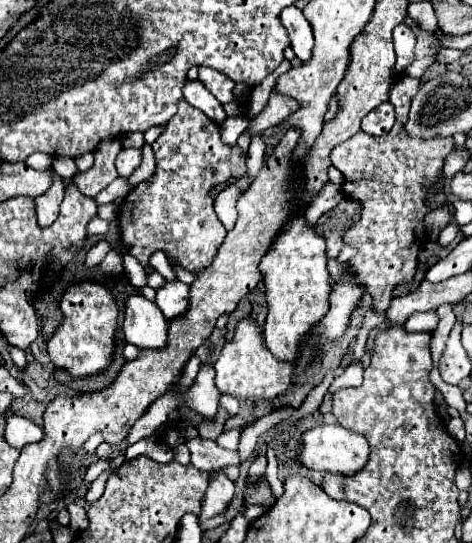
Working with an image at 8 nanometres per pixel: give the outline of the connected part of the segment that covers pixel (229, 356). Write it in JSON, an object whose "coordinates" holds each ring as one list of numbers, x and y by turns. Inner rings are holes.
{"coordinates":[[252,316,238,324,234,340,222,348,222,352,214,364,218,390,222,394,236,396,240,400,240,404,246,404,250,408,258,400,274,400,280,394,284,394,286,388,292,384,294,368,296,366,292,366,288,362,280,362,280,360,272,358,272,354,268,352,268,348,264,344,262,332,258,330,258,324,252,320]]}

